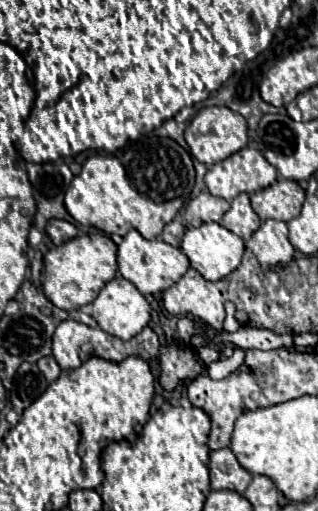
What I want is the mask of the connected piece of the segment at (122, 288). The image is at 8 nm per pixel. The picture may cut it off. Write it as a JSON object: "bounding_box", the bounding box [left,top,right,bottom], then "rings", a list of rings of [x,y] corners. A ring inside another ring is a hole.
{"bounding_box":[92,276,150,340],"rings":[[[122,276],[110,280],[92,302],[98,326],[122,340],[140,334],[150,322],[150,304],[138,288]]]}

